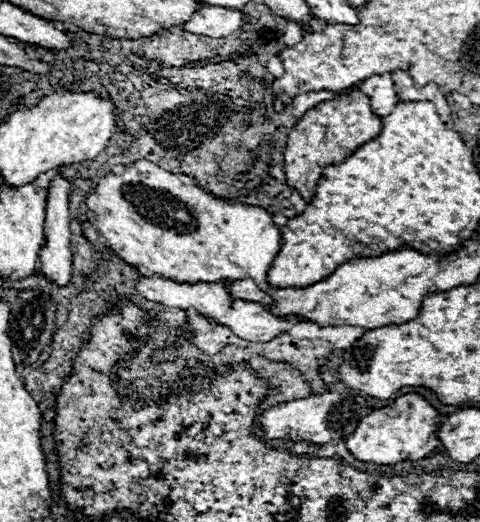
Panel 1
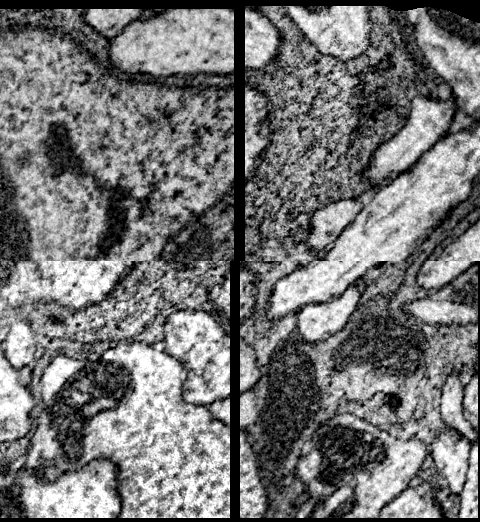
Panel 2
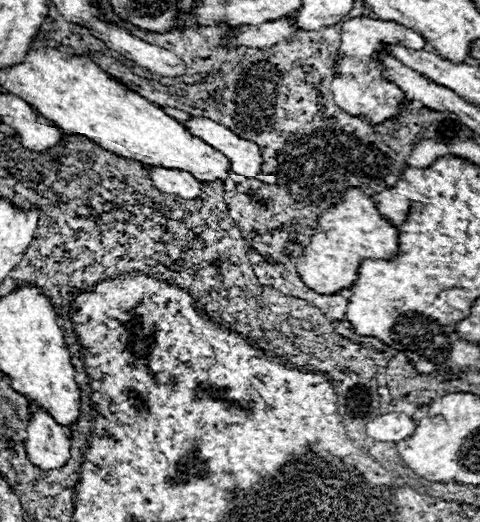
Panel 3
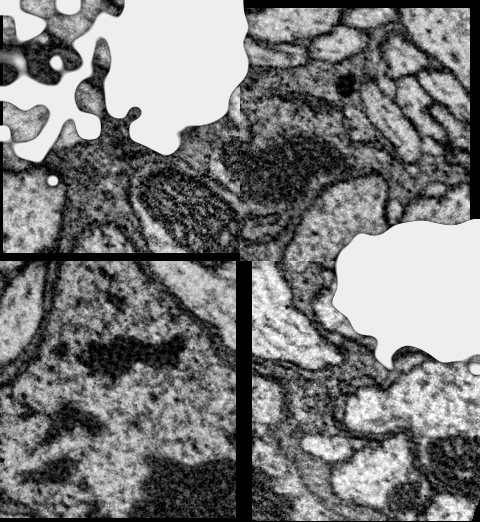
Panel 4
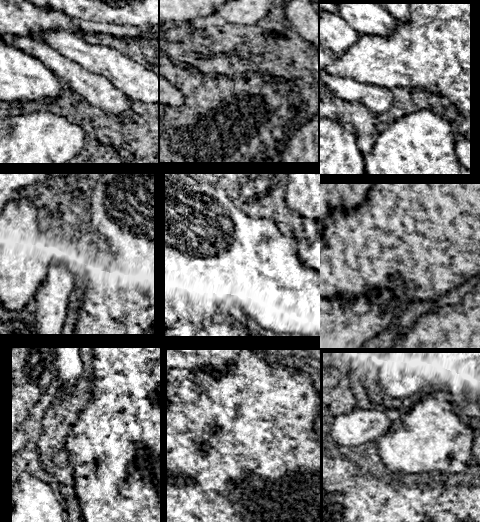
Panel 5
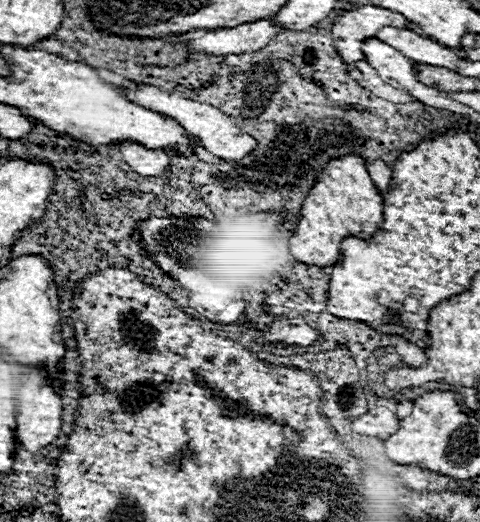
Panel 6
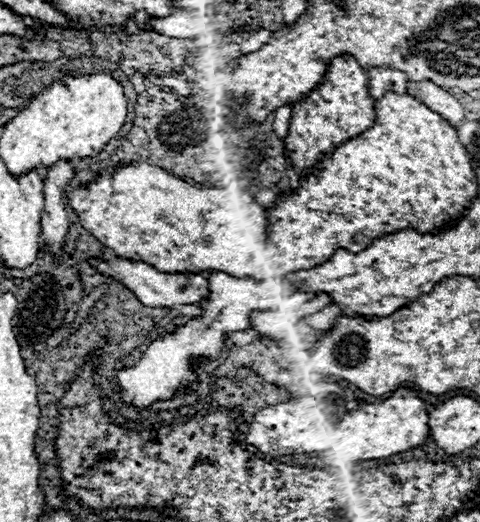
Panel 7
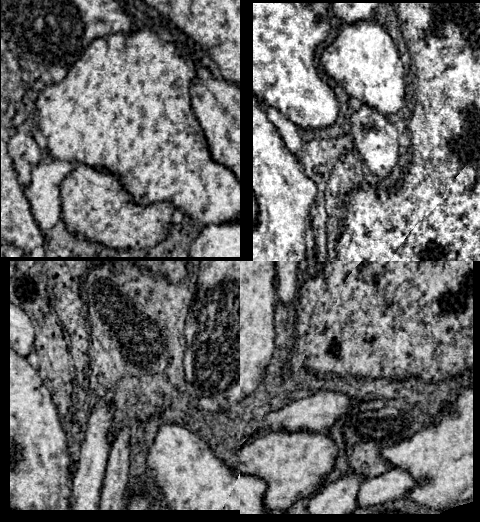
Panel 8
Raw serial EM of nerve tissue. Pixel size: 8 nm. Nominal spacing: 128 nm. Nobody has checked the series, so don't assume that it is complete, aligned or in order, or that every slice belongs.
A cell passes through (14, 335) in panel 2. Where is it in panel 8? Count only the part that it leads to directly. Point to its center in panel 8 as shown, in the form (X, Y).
(377, 141)

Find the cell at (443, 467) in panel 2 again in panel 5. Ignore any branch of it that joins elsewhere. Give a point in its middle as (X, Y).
(256, 3)

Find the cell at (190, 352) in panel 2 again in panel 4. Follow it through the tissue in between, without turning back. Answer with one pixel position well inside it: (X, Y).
(349, 221)

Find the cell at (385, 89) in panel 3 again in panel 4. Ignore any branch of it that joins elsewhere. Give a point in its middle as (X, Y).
(402, 58)

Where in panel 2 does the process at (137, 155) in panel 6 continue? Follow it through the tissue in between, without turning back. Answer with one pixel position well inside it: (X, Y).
(326, 221)

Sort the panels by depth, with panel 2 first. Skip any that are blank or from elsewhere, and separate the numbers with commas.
2, 3, 6, 4, 5, 8, 1, 7

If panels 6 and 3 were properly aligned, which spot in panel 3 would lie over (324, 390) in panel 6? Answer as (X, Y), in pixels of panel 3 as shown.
(332, 392)

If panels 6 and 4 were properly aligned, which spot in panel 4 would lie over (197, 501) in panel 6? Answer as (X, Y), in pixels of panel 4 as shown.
(126, 475)

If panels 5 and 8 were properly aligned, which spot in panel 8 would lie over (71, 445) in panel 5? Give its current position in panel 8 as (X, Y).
(464, 372)

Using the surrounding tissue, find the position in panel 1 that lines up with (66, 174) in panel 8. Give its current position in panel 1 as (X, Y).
(375, 123)

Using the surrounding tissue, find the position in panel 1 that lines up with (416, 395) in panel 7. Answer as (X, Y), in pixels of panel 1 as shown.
(418, 402)

